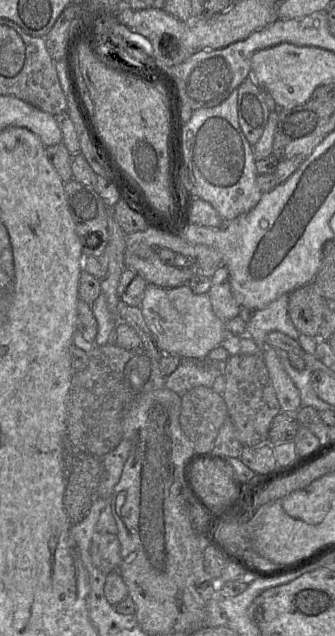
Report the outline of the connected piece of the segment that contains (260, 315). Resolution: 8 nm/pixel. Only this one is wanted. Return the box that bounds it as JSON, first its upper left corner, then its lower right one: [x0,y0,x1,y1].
[246,294,300,345]

